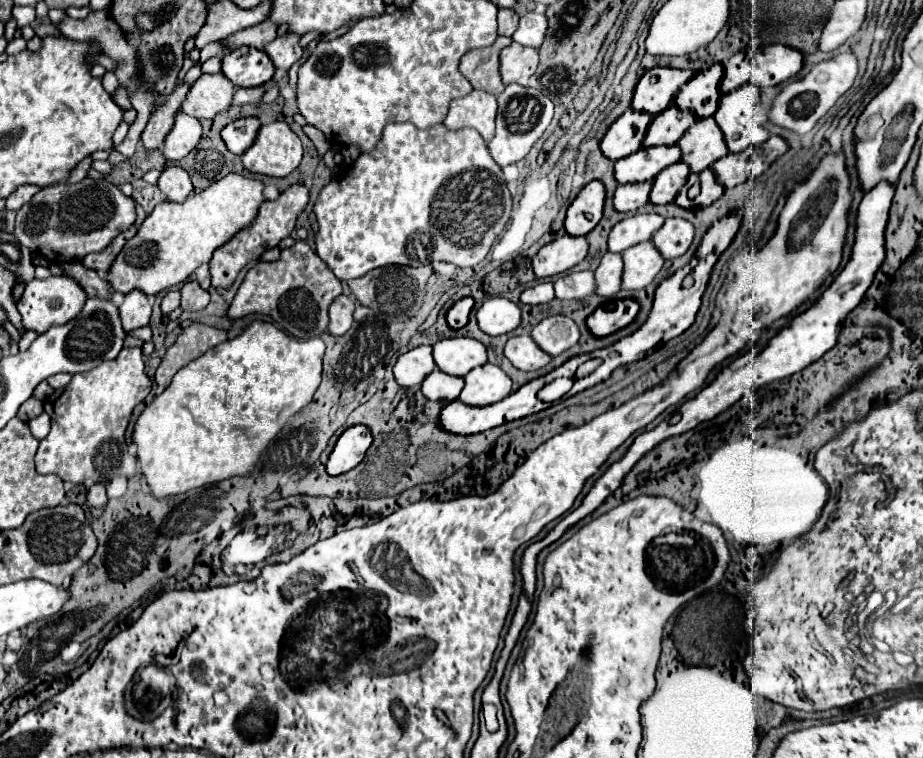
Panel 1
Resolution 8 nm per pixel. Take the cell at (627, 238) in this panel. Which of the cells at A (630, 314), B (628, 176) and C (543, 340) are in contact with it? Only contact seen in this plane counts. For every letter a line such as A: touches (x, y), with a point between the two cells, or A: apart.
A: apart
B: apart
C: apart

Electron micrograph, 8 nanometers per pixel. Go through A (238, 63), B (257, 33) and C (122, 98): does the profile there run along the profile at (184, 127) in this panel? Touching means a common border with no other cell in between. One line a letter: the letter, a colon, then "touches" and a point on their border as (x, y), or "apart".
A: apart
B: apart
C: apart

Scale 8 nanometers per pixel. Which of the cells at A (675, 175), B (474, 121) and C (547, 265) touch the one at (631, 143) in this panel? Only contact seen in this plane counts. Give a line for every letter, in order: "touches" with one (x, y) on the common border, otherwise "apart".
A: apart
B: apart
C: apart

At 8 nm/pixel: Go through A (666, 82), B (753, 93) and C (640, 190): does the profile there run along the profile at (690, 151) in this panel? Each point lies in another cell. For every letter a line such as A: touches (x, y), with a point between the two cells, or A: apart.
A: apart
B: touches (722, 133)
C: apart

